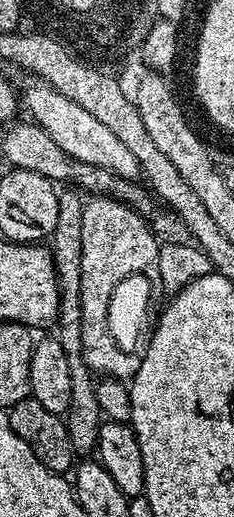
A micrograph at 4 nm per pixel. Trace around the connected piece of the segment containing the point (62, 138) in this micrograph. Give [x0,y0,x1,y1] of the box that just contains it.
[23,77,141,177]

